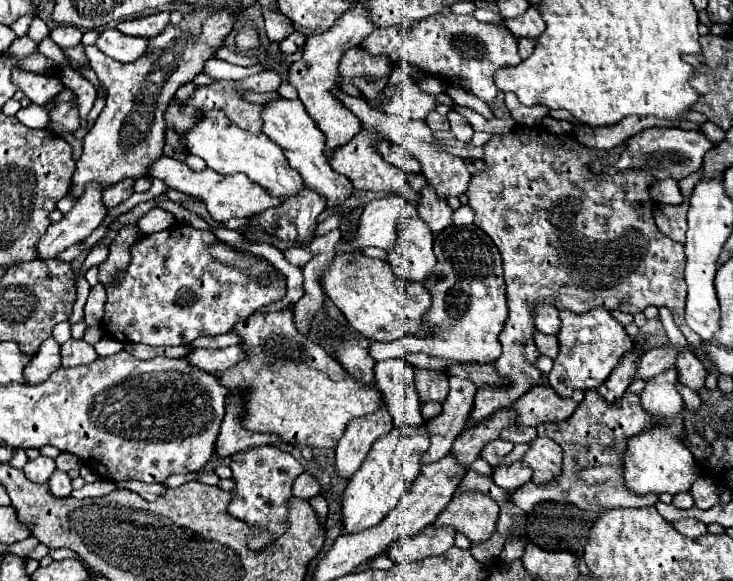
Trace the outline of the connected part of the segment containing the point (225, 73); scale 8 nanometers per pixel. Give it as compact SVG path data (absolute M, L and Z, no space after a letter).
M221 59L205 61L205 69L203 69L203 73L213 77L213 79L241 79L241 77L249 77L249 75L253 75L257 71L261 71L259 65L239 67L239 65L231 65L227 61L221 61Z

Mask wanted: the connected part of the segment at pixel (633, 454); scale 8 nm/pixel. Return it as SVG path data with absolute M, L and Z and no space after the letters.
M677 367L659 373L657 377L649 379L645 389L639 393L641 407L653 417L653 425L625 441L625 449L621 455L621 469L625 487L635 495L661 495L661 493L681 493L689 491L693 481L699 477L699 467L695 457L683 443L683 411L685 403L681 393L677 391Z

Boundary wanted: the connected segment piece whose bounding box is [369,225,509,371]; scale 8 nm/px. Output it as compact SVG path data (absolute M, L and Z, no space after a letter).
M451 225L435 237L433 251L437 265L433 277L425 281L425 287L433 297L433 305L425 317L431 327L431 337L417 339L407 335L389 343L371 341L369 355L375 361L401 357L413 367L437 371L445 371L449 363L493 363L501 355L497 335L509 315L499 249L479 227Z

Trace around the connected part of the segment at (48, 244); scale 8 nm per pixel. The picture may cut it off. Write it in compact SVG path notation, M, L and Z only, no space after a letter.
M87 185L85 195L75 207L61 221L49 225L37 245L37 259L55 259L67 247L83 243L93 229L99 227L107 215L107 209L101 203L101 191L103 189L97 185Z

